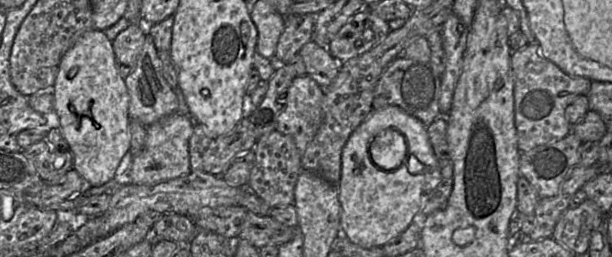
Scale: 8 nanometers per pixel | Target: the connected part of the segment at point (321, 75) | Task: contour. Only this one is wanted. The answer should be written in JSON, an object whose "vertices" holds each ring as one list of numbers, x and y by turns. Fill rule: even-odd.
{"vertices":[[312,40,302,47,299,54,304,61,306,75,310,76,325,94,325,90,339,72,339,63,331,56,326,47,319,46]]}

